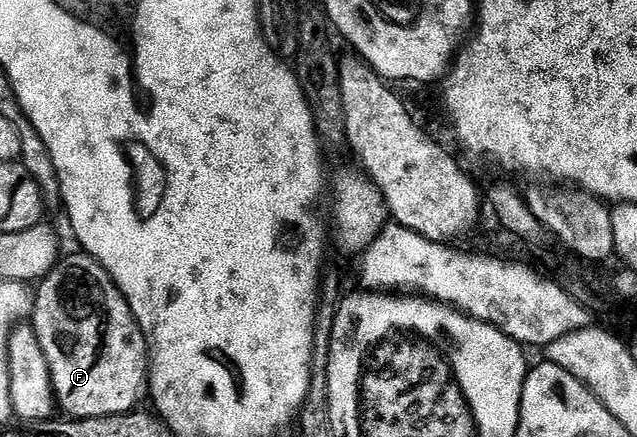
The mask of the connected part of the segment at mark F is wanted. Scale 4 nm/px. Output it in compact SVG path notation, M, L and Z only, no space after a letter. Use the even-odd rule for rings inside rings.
M77 252L78 254L70 254L61 259L58 265L41 279L42 286L32 298L32 325L36 336L40 340L40 348L44 348L44 356L48 360L48 368L52 376L52 388L54 389L54 397L57 405L60 407L63 415L69 416L71 419L79 418L103 418L109 414L129 414L135 409L134 406L138 402L138 397L143 397L144 387L148 382L148 347L146 345L146 337L142 334L142 330L138 327L138 322L132 316L132 308L126 303L126 297L118 291L118 286L110 279L110 273L103 268L102 263L96 258L90 257L85 252Z

